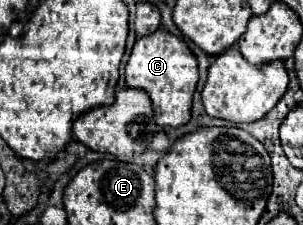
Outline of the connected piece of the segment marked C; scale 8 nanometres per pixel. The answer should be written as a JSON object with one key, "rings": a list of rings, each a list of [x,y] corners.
{"rings":[[[158,28],[154,34],[136,40],[126,64],[126,84],[130,88],[142,88],[150,96],[154,108],[154,122],[158,126],[176,128],[190,120],[190,106],[196,82],[198,82],[196,56],[178,36],[166,32],[164,28]]]}

